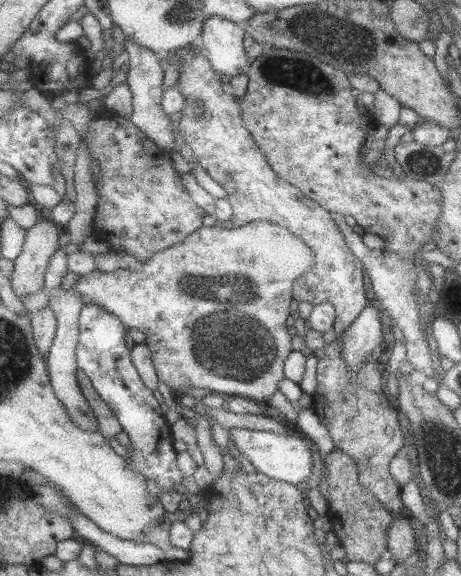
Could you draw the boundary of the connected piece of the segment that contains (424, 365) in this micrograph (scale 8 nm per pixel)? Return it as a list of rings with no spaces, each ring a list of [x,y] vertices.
[[[337,218],[338,228],[342,231],[345,243],[358,261],[363,265],[374,293],[374,303],[378,308],[384,309],[394,326],[402,331],[405,339],[406,360],[411,364],[411,368],[424,374],[426,378],[434,379],[434,369],[432,368],[432,358],[427,341],[422,336],[422,330],[418,326],[419,314],[416,308],[416,301],[412,296],[412,291],[416,286],[416,262],[404,262],[399,254],[382,249],[370,249],[362,243],[361,236],[354,233],[351,226],[346,225],[344,220]]]

